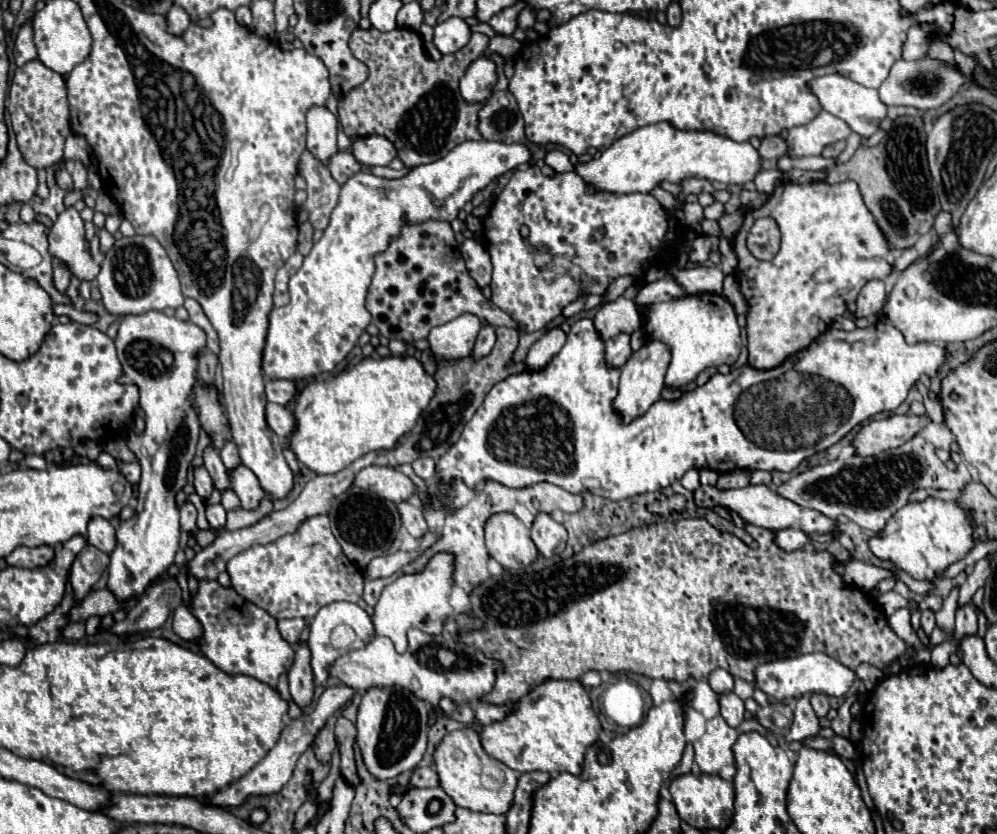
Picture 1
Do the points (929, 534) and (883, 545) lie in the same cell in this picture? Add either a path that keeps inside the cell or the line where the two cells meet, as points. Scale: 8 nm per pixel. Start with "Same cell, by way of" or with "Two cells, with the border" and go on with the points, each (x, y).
Same cell, by way of (920, 541)

